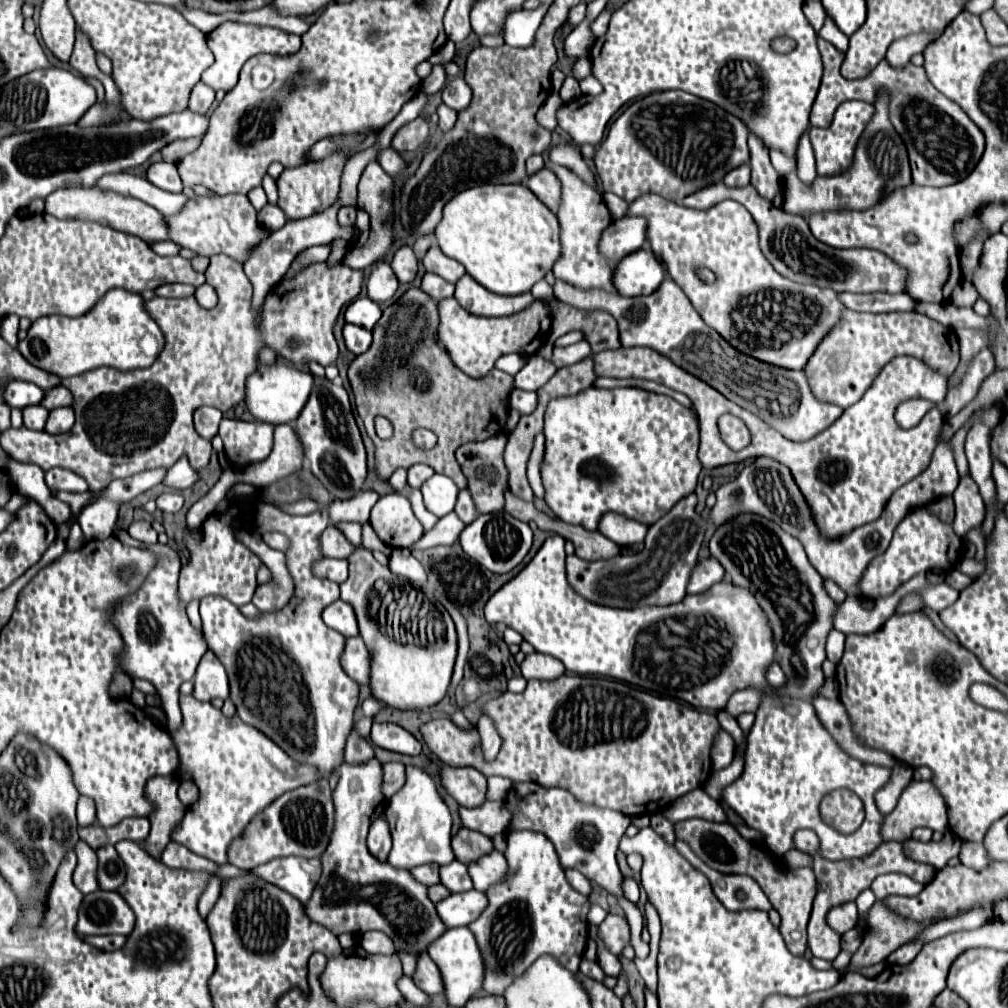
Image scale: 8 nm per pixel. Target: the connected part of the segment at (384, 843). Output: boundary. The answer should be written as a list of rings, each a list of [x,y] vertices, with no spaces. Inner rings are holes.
[[[381,812],[373,820],[367,836],[367,846],[373,856],[377,856],[379,860],[387,860],[387,854],[391,850],[391,832],[389,832],[389,822],[385,812]]]

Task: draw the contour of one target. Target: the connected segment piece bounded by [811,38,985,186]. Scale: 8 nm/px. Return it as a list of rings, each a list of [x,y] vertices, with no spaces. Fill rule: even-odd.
[[[819,38],[819,52],[823,58],[825,72],[819,94],[811,110],[811,126],[827,128],[841,102],[863,100],[873,104],[877,90],[885,86],[891,90],[891,106],[889,106],[891,122],[909,150],[913,182],[919,186],[951,186],[971,174],[971,170],[983,156],[985,136],[975,126],[975,122],[961,110],[961,106],[957,106],[953,100],[949,100],[937,88],[933,88],[923,68],[909,64],[907,68],[895,70],[887,64],[887,60],[881,60],[881,64],[875,66],[865,78],[845,80],[839,74],[841,52],[837,52],[833,44],[821,38]]]

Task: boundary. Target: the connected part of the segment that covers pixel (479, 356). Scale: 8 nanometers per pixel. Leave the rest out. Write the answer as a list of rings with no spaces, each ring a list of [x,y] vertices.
[[[445,298],[439,302],[439,316],[439,342],[449,352],[455,366],[477,380],[487,376],[487,372],[493,370],[497,358],[505,354],[535,354],[551,328],[551,316],[539,300],[533,302],[527,310],[507,318],[481,318],[461,308],[461,304],[455,298]]]

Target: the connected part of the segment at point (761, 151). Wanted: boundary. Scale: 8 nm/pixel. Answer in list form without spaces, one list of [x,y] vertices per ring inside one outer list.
[[[753,132],[749,134],[749,152],[751,152],[751,158],[749,158],[749,164],[751,164],[751,186],[763,198],[773,200],[783,178],[777,174],[777,170],[773,168],[773,164],[769,160],[769,148]]]

